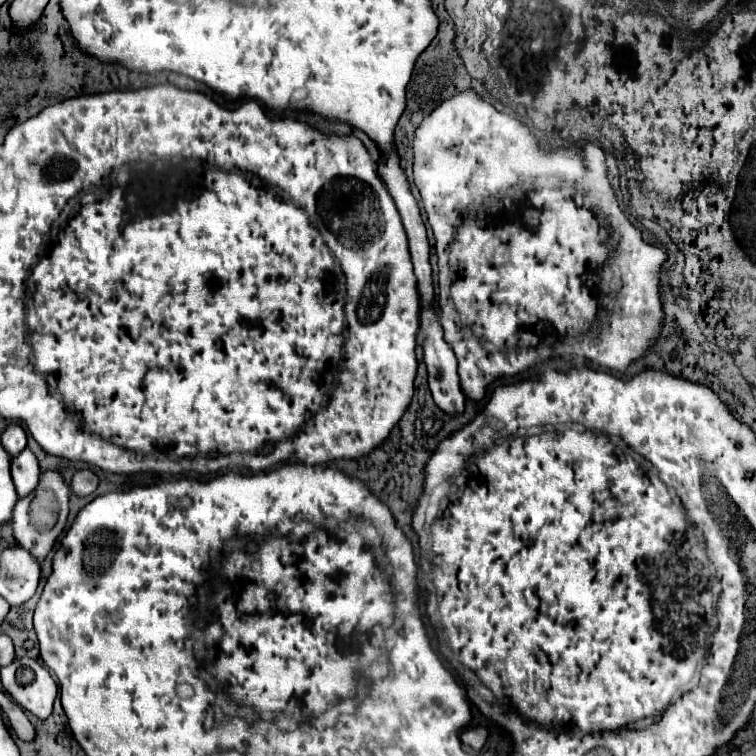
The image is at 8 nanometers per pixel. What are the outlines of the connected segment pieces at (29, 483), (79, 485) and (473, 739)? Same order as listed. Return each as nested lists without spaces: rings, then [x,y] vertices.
[[[24,448],[18,454],[18,458],[12,460],[12,480],[14,480],[18,496],[20,498],[28,496],[36,488],[38,478],[40,478],[38,460],[30,448]]]
[[[90,468],[78,470],[72,478],[70,488],[72,488],[72,494],[76,494],[76,496],[90,496],[98,488],[98,476]]]
[[[470,726],[462,732],[462,742],[472,746],[474,750],[482,750],[482,746],[486,744],[488,738],[488,730],[484,726]]]

